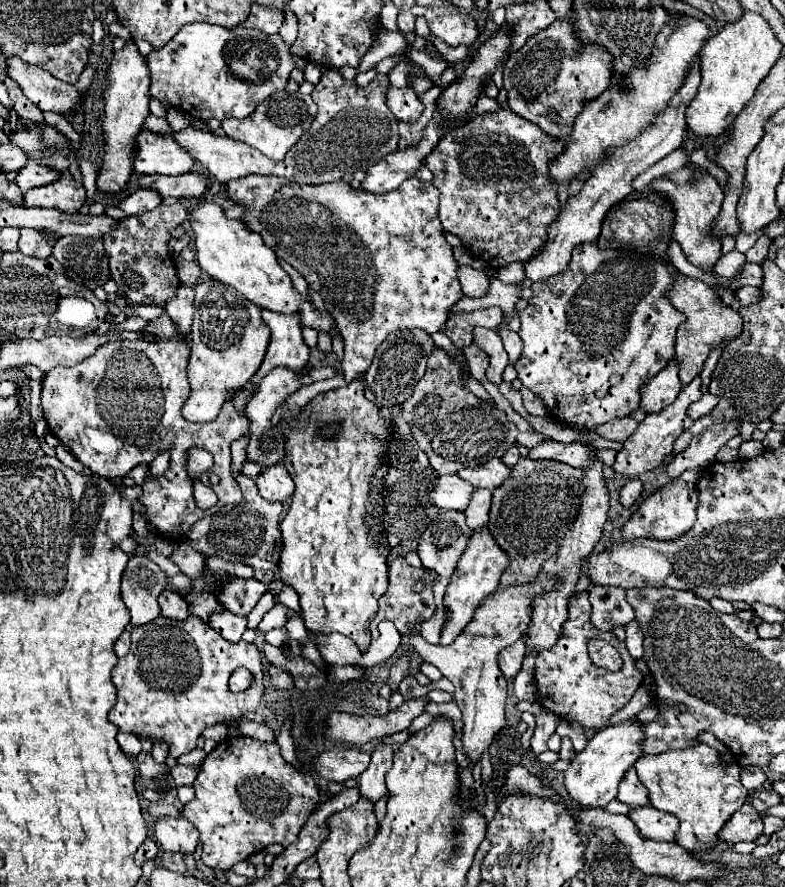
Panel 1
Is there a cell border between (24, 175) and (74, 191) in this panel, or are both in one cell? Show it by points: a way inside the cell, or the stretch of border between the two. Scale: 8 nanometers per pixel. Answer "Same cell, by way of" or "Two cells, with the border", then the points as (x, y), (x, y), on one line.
Two cells, with the border (23, 193), (33, 187), (53, 184), (53, 181), (56, 181), (59, 175)

